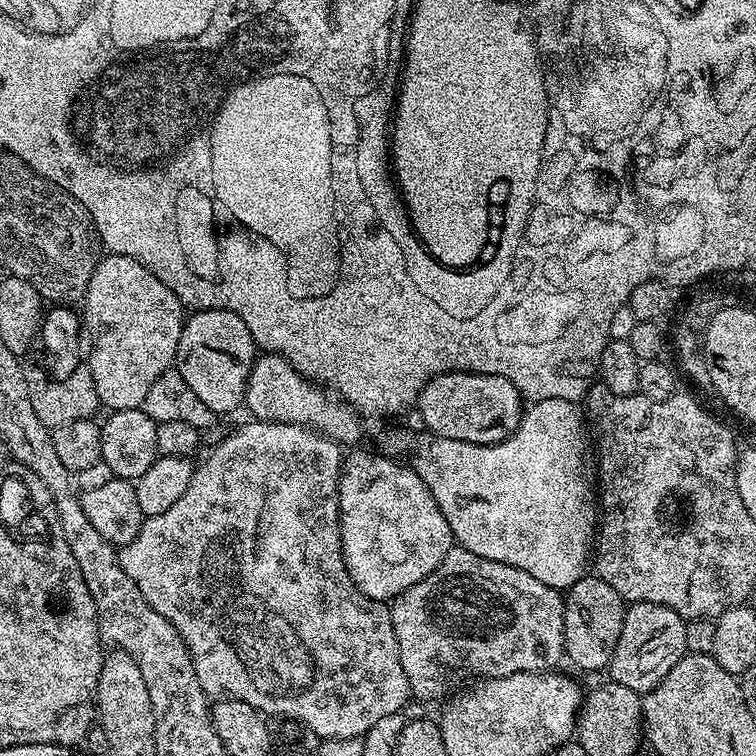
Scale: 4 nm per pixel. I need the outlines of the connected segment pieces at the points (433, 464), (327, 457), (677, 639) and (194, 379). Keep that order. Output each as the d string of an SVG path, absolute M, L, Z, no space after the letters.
M562 398L537 400L525 411L518 430L514 430L514 434L510 434L510 438L497 444L471 444L454 438L434 436L427 430L411 432L408 428L392 428L381 438L379 451L385 456L403 458L416 471L418 478L422 478L422 482L426 482L426 490L430 490L434 502L438 502L438 510L442 510L452 531L452 539L459 547L466 549L467 552L473 552L475 556L502 562L506 566L514 566L518 570L526 570L526 574L530 574L530 578L538 578L538 582L546 582L546 586L551 588L567 590L589 571L590 557L594 552L594 541L598 536L598 468L594 463L594 452L590 447L590 436L586 431L585 417L582 415L581 409L579 412L576 408L579 407L575 400L563 400Z
M257 419L251 423L233 432L231 429L223 442L215 445L211 449L212 453L201 464L195 465L190 486L186 486L182 498L178 498L170 510L162 510L162 514L154 514L145 519L142 530L138 530L138 538L119 549L120 565L134 581L134 586L142 590L142 598L146 598L146 602L154 606L162 618L170 621L174 630L178 630L186 650L190 650L192 655L194 674L198 674L198 682L210 698L241 700L269 717L285 716L288 720L301 720L316 738L363 738L370 726L386 718L386 714L403 713L404 703L410 700L410 693L406 670L402 670L402 658L398 654L398 642L394 638L391 607L385 601L362 594L346 570L340 541L338 502L342 471L341 445L300 424L271 424Z
M654 602L629 603L624 613L622 622L622 634L618 634L618 646L614 646L614 654L610 665L611 679L622 686L630 686L630 690L641 694L649 692L688 652L686 646L686 621L674 610L666 606L658 606Z
M225 308L196 310L185 319L174 368L186 378L186 386L202 398L204 405L213 414L220 414L244 404L244 391L257 355L254 338L238 314Z

